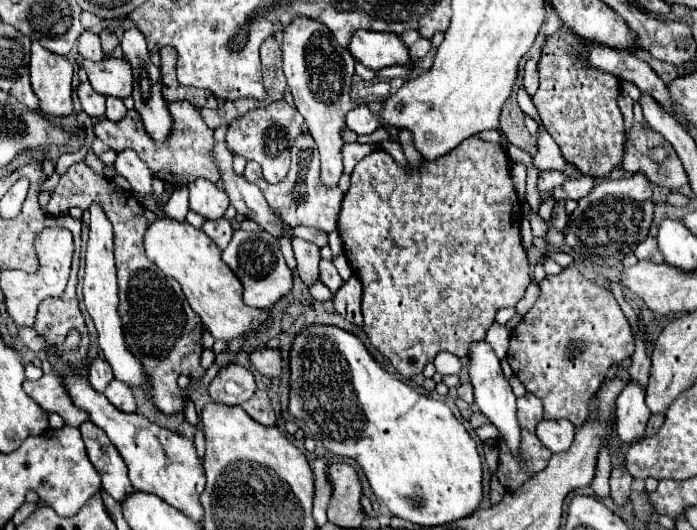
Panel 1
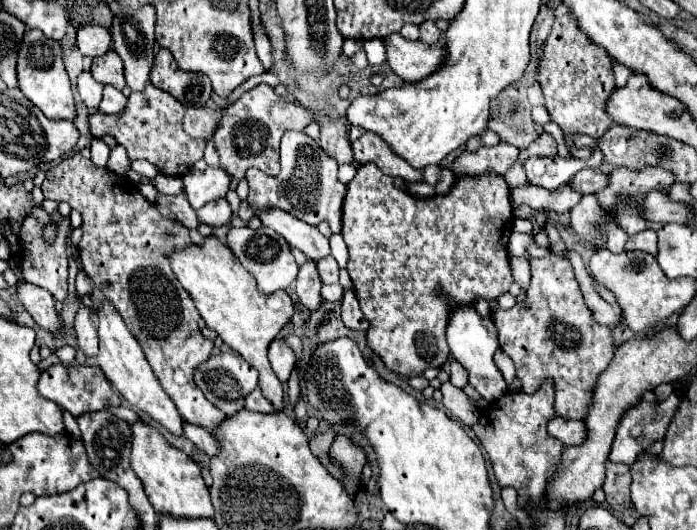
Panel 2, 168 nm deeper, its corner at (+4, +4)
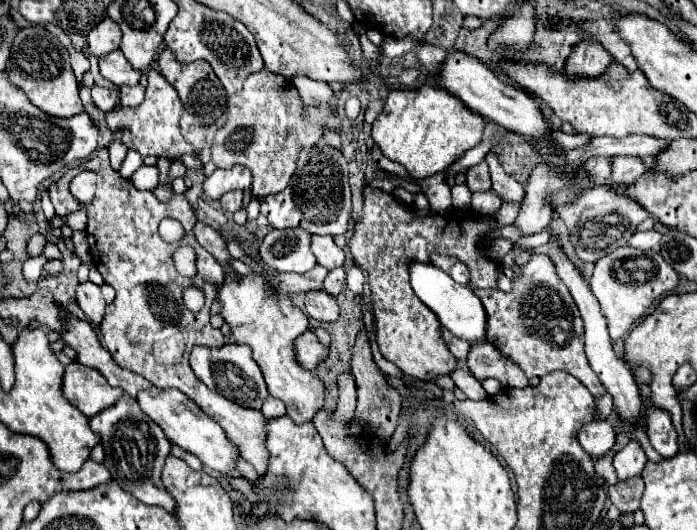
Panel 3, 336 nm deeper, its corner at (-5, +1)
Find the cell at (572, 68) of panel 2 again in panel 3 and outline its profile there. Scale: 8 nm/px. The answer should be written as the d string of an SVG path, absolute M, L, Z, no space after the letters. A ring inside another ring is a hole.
M592 37L582 39L566 59L566 69L572 77L598 77L606 71L612 55Z

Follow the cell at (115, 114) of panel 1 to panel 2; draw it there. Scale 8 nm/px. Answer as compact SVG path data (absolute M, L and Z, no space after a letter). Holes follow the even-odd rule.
M105 86L103 100L101 100L101 106L99 106L101 112L119 114L125 108L125 104L127 104L127 98L119 90L115 90L113 86Z

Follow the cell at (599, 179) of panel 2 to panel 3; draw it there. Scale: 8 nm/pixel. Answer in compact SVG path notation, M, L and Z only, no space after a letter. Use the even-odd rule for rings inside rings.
M614 157L612 159L612 181L628 185L644 173L644 163L638 157Z

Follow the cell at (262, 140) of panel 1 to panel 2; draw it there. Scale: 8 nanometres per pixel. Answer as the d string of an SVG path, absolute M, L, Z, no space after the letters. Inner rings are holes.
M259 84L253 90L245 92L237 102L233 102L217 126L213 134L215 148L219 152L223 168L241 180L245 176L245 170L255 166L267 176L279 174L279 142L283 138L283 132L287 130L303 130L309 124L307 108L295 106L293 102L283 102L281 96L275 94L275 90L267 84Z

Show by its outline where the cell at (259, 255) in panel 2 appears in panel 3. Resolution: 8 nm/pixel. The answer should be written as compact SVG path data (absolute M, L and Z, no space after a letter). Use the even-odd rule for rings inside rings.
M272 229L260 245L262 263L282 273L308 273L316 265L310 237L304 229Z

